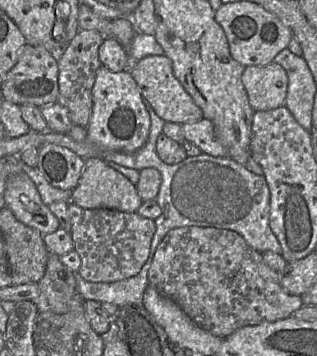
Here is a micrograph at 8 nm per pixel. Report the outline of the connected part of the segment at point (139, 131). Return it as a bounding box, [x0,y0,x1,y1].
[40,65,151,158]

